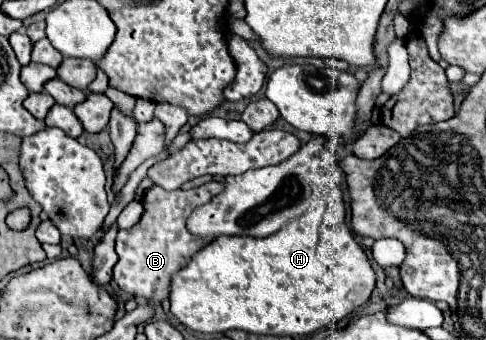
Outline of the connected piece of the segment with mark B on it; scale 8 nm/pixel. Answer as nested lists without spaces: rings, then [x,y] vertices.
[[[209,182],[193,190],[175,192],[167,192],[153,184],[149,190],[145,190],[141,200],[143,216],[139,224],[135,224],[131,230],[117,232],[115,252],[119,260],[113,268],[115,284],[139,302],[165,302],[171,292],[169,286],[173,274],[183,270],[191,262],[191,256],[195,256],[207,244],[207,240],[199,240],[199,236],[191,236],[191,232],[187,232],[187,216],[191,216],[195,208],[207,204],[221,190],[223,182]]]

